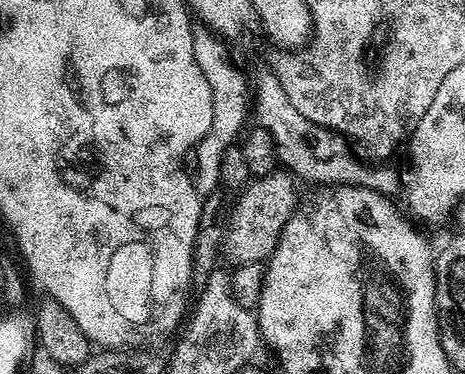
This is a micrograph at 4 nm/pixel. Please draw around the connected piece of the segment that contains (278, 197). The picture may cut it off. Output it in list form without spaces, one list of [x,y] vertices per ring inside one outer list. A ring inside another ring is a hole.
[[[277,170],[269,176],[253,179],[239,193],[236,205],[231,205],[226,216],[226,231],[222,241],[222,252],[229,256],[233,265],[259,264],[267,261],[276,249],[280,236],[289,218],[292,217],[296,200],[296,184],[291,172]]]

